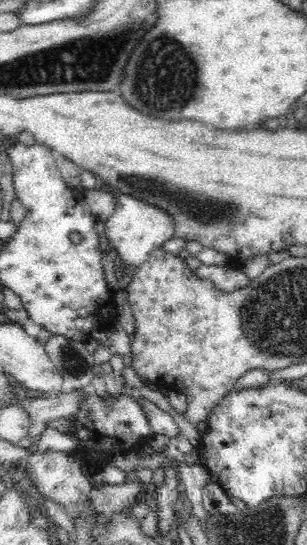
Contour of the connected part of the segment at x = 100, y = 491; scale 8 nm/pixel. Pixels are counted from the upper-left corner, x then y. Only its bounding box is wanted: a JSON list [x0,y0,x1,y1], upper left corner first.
[90,480,142,521]

